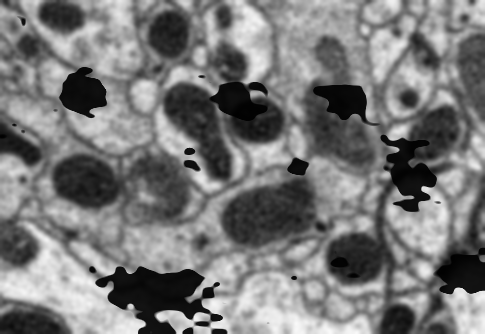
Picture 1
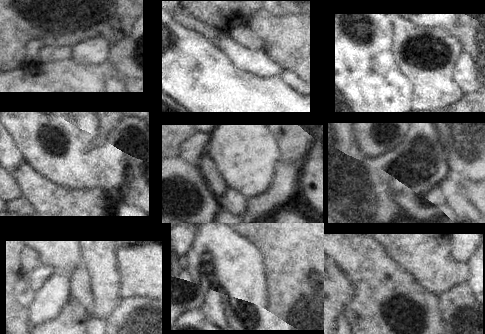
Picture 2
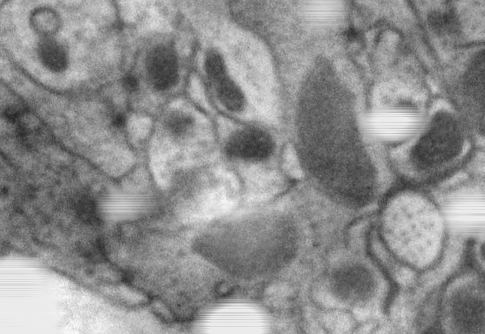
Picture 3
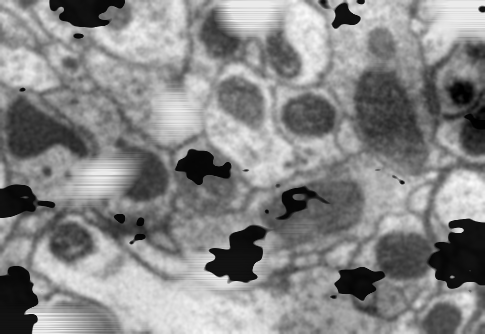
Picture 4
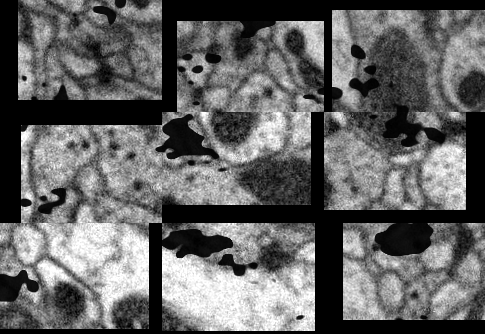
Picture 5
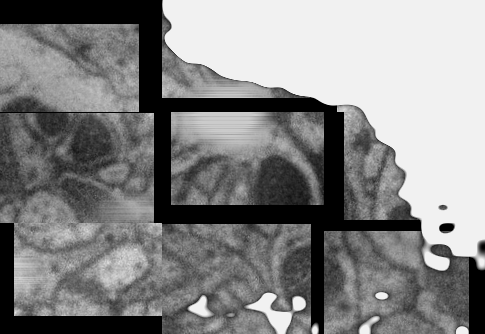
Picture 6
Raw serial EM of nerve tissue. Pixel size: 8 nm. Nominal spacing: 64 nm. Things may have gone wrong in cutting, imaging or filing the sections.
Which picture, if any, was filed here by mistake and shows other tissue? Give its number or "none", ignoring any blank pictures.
none

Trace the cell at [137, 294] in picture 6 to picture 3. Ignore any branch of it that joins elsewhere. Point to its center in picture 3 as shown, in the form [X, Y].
[158, 74]

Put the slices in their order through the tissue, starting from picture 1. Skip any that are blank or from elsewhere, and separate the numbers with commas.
1, 4, 2, 3, 5, 6

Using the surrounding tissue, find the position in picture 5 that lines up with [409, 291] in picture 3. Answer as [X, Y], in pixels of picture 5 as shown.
[482, 239]

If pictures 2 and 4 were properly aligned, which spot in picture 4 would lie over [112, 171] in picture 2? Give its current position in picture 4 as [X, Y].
[174, 42]

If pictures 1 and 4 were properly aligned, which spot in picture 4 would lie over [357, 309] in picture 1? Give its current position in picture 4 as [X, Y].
[406, 304]

